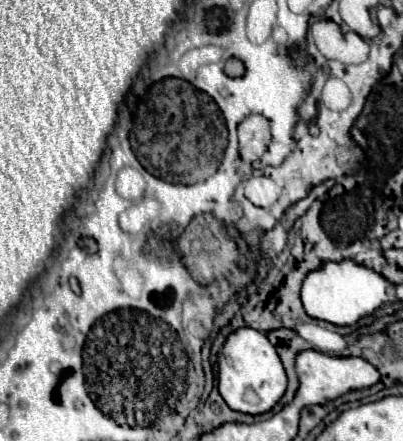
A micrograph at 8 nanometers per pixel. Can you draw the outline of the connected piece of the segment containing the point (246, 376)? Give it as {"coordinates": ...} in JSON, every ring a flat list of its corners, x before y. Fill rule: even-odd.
{"coordinates":[[241,327,227,335,219,353,217,389,231,409,251,415,269,411,283,397,287,389,287,375,275,347,269,343,265,333,251,327]]}

